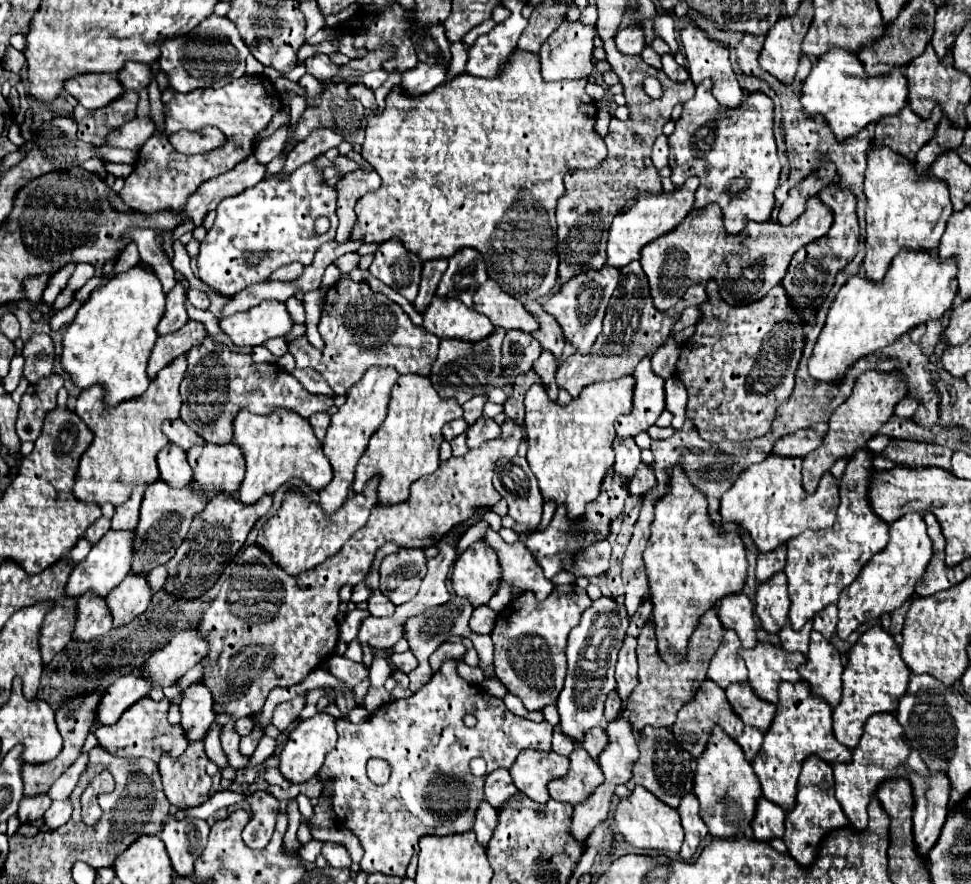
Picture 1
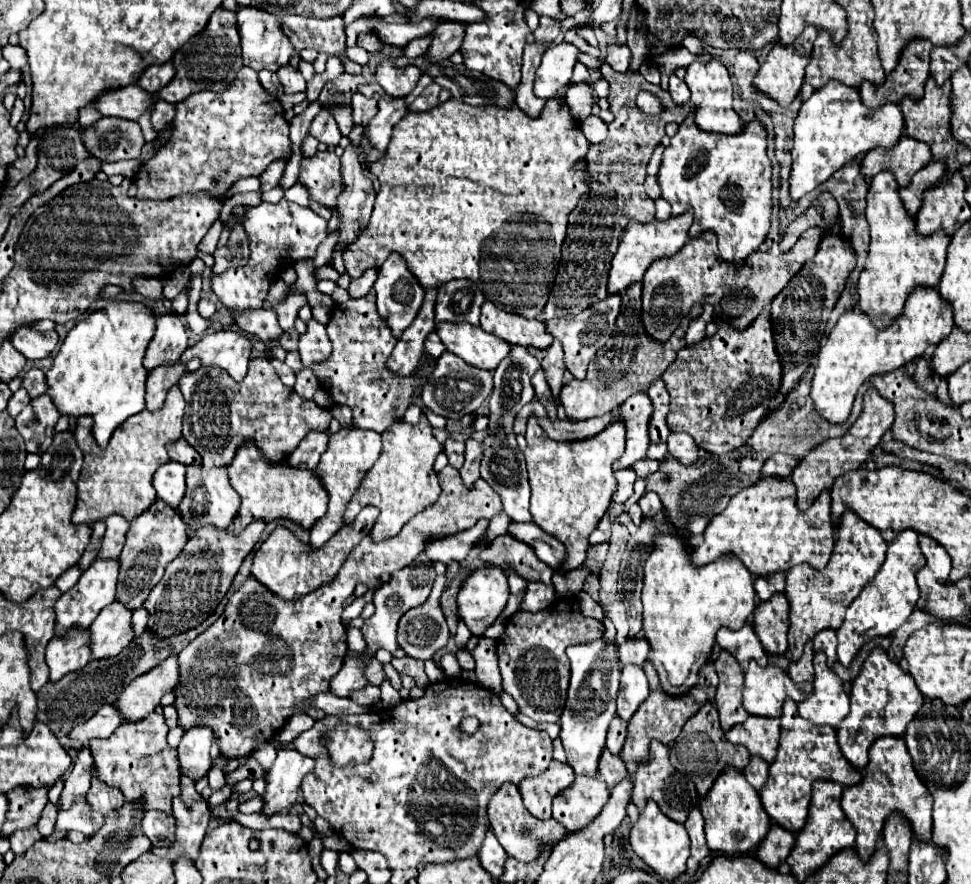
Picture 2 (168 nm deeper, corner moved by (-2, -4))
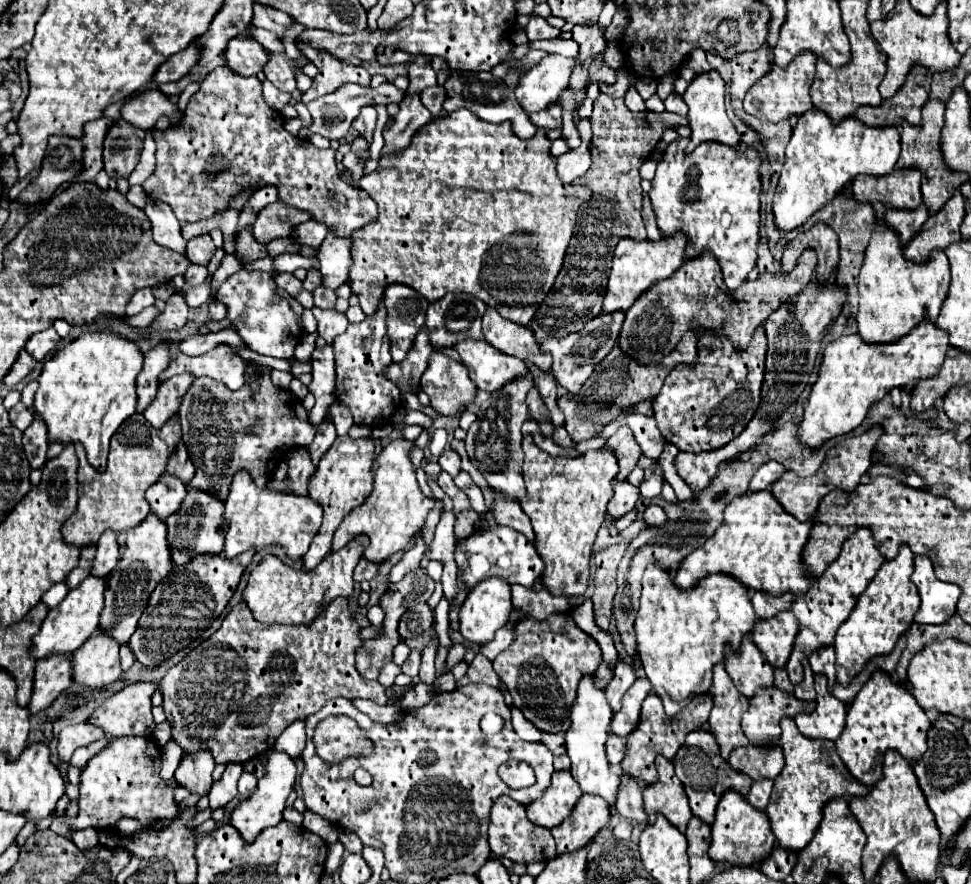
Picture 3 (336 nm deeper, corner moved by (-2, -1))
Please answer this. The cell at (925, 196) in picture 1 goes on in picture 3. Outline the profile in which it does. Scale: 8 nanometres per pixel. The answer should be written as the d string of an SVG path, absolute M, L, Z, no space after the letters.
M875 224L859 274L859 336L867 344L889 344L907 336L923 320L935 322L947 298L949 282L951 272L945 252L935 254L935 258L923 266L915 266L915 262L903 258L899 236L887 230L887 226Z

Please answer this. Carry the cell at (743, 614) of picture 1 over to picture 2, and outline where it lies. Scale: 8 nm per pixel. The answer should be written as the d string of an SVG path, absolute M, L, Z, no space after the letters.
M745 621L745 625L741 629L729 629L723 627L717 631L717 645L721 649L727 649L735 655L735 659L739 661L739 665L743 667L743 671L747 669L749 661L755 659L759 665L767 665L767 655L763 651L761 641L757 639L751 621Z

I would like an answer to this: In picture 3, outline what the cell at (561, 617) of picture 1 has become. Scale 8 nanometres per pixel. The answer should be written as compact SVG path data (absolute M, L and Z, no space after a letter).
M551 614L543 622L525 618L515 634L515 642L493 660L495 672L509 688L513 704L537 730L565 732L571 724L569 712L577 698L579 680L599 668L601 650L597 642L577 628L571 614Z

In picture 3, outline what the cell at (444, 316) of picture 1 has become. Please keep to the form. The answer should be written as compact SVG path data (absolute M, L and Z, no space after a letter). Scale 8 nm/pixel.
M461 342L455 346L463 364L469 370L469 378L475 382L477 390L497 392L505 384L527 374L525 362L499 354L489 342Z

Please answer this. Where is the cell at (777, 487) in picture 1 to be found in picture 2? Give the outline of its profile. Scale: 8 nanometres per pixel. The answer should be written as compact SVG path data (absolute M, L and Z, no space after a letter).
M765 477L739 491L725 511L715 515L705 529L703 543L693 551L695 565L711 563L723 553L735 553L755 575L787 571L797 563L823 569L833 553L835 527L831 519L831 495L821 493L813 507L801 511L795 503L795 485L789 477Z

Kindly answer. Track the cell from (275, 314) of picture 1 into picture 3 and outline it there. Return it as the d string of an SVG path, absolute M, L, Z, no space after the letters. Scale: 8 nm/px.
M219 344L203 356L187 358L185 354L179 354L175 360L169 362L167 370L163 370L159 374L157 382L161 384L161 382L169 380L171 376L189 372L195 378L207 376L207 378L213 378L213 380L225 384L229 390L239 390L245 384L243 366L245 366L245 362L239 356L231 354L227 344Z

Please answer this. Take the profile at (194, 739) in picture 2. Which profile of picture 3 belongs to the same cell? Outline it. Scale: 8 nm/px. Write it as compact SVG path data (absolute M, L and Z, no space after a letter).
M201 750L199 754L193 754L193 756L187 756L181 760L181 764L175 772L175 780L179 782L179 786L187 788L191 794L207 796L207 792L213 784L213 778L211 778L213 768L215 768L215 762L213 762L211 754Z

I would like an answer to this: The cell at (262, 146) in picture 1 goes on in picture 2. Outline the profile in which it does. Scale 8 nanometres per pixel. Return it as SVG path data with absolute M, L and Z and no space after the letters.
M260 176L249 177L239 179L234 183L231 188L231 191L225 195L228 199L231 199L234 195L242 192L257 191L260 188Z

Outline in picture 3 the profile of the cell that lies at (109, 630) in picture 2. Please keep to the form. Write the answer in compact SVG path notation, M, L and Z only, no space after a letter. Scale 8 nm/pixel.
M95 632L75 654L71 654L71 678L75 684L89 688L89 690L103 690L119 680L119 644L111 642L107 634Z

